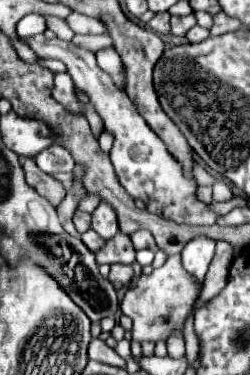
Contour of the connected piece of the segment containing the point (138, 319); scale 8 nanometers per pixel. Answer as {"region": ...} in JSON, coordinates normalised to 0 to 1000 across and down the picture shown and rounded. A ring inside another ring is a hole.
{"region":[[[676,683],[652,715],[612,720],[596,736],[564,736],[540,773],[516,773],[484,800],[484,832],[532,853],[532,907],[556,912],[636,912],[668,907],[692,885],[732,880],[780,805],[804,784],[804,752],[740,731],[724,709],[724,683]]]}

